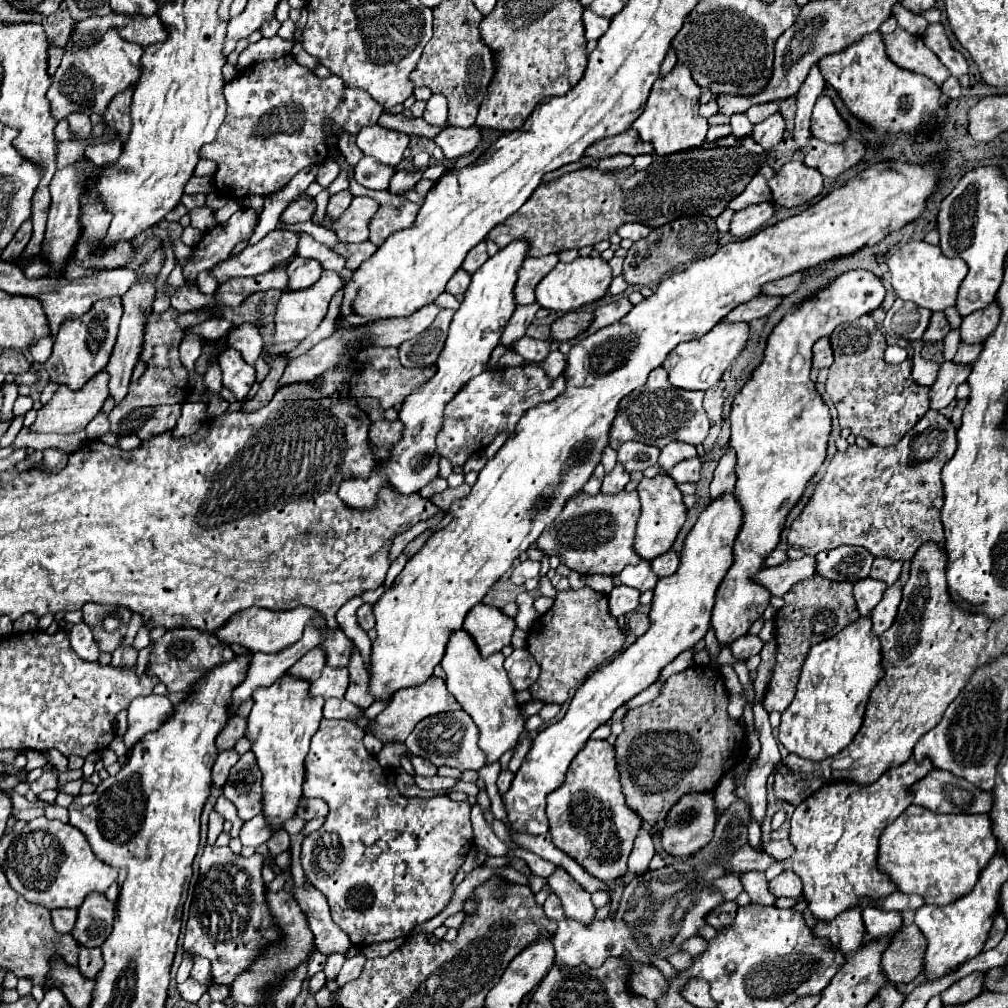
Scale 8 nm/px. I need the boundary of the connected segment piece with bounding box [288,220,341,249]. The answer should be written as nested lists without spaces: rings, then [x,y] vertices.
[[[311,220],[303,223],[288,224],[288,230],[309,233],[317,242],[327,245],[331,249],[341,243],[333,231],[317,226]]]

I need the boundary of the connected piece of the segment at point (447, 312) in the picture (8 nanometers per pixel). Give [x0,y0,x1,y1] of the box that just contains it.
[399,309,455,367]

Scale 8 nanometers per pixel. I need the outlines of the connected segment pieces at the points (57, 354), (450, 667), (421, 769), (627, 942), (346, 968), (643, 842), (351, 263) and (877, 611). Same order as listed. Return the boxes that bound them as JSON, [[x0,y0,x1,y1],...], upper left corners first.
[[43,297,123,389],[441,629,525,765],[409,753,437,775],[543,799,751,967],[335,955,367,985],[629,825,655,873],[335,241,377,269],[871,583,901,637]]

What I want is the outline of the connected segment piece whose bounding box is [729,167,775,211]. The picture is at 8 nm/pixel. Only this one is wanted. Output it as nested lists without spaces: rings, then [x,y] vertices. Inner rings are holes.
[[[763,167],[763,169],[757,173],[757,177],[753,177],[753,181],[745,187],[745,191],[741,193],[741,197],[735,197],[735,199],[729,203],[729,207],[735,209],[735,211],[739,211],[739,209],[745,209],[745,207],[749,207],[749,205],[753,205],[753,203],[771,199],[771,189],[769,189],[767,181],[769,181],[773,175],[775,175],[775,171],[773,171],[771,167]]]

